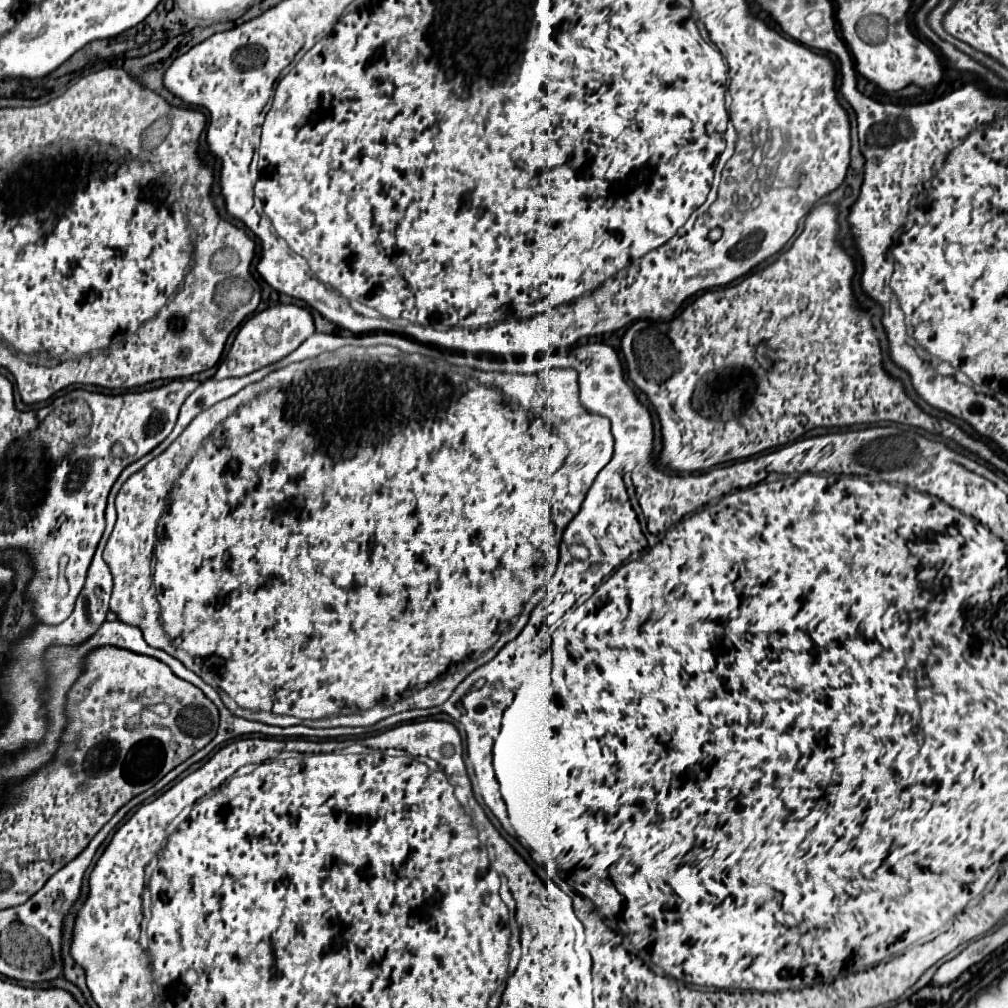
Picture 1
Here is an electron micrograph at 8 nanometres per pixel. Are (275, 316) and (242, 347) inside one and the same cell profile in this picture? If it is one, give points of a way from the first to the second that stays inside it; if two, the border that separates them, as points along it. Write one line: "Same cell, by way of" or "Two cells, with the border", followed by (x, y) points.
Same cell, by way of (243, 336)

